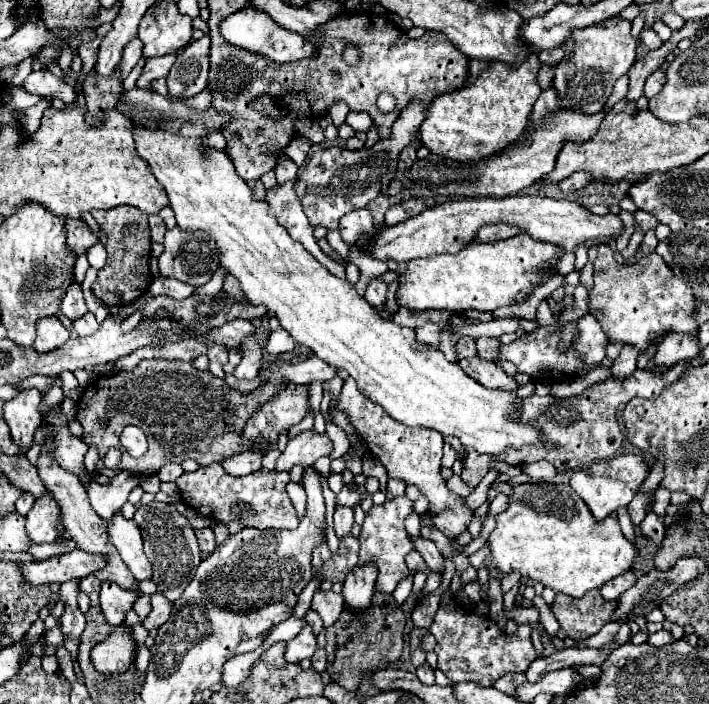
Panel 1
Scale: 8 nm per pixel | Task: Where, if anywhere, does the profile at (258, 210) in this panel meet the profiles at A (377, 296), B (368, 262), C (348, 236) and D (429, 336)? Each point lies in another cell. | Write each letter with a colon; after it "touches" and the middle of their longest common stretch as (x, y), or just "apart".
A: touches (369, 302)
B: touches (357, 292)
C: apart
D: touches (423, 343)

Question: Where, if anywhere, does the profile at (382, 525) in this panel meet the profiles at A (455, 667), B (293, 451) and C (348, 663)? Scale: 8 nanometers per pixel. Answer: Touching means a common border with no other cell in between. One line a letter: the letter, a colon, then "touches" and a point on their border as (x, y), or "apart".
A: apart
B: apart
C: touches (383, 592)

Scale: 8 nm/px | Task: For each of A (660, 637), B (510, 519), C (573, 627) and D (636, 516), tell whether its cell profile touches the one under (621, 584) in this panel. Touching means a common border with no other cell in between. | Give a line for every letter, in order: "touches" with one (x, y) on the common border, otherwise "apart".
A: apart
B: touches (615, 577)
C: touches (606, 599)
D: apart

